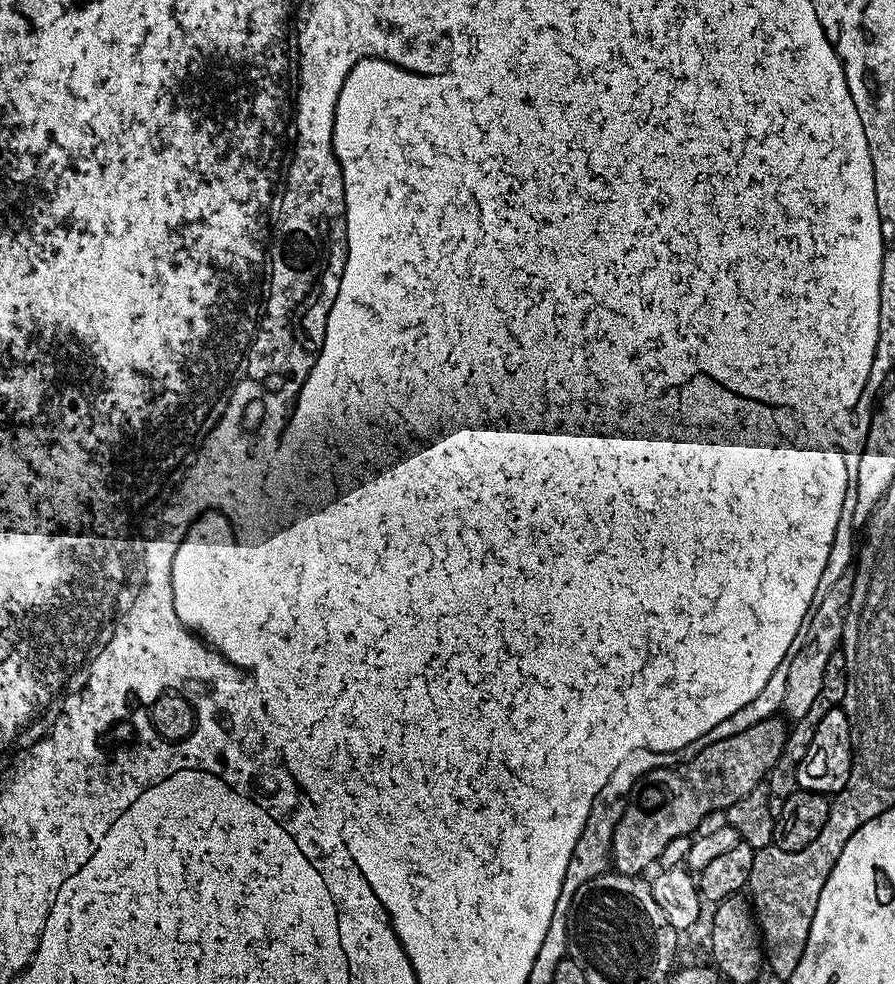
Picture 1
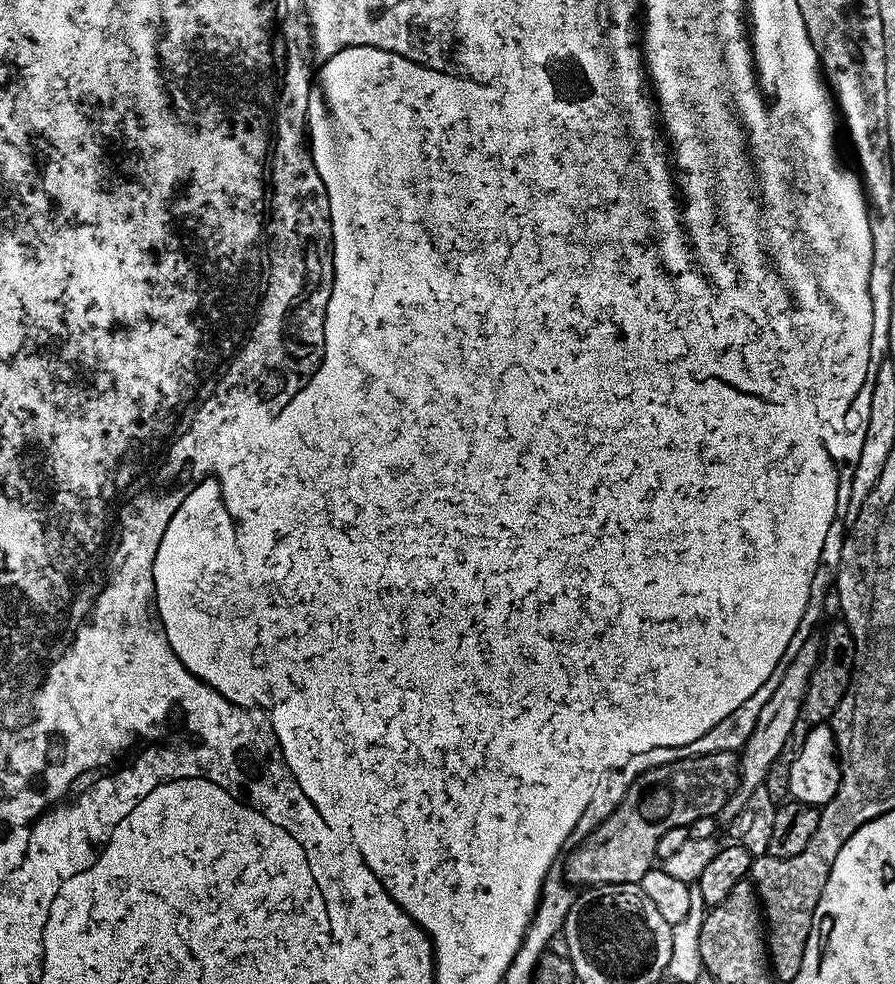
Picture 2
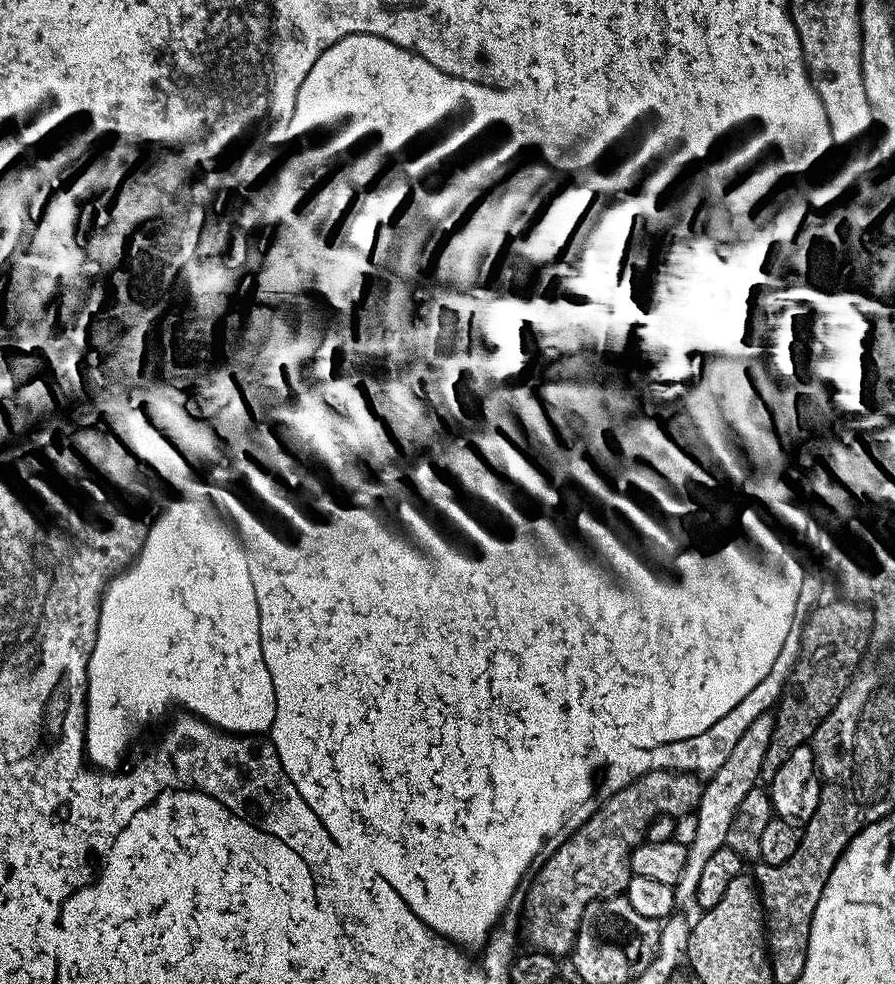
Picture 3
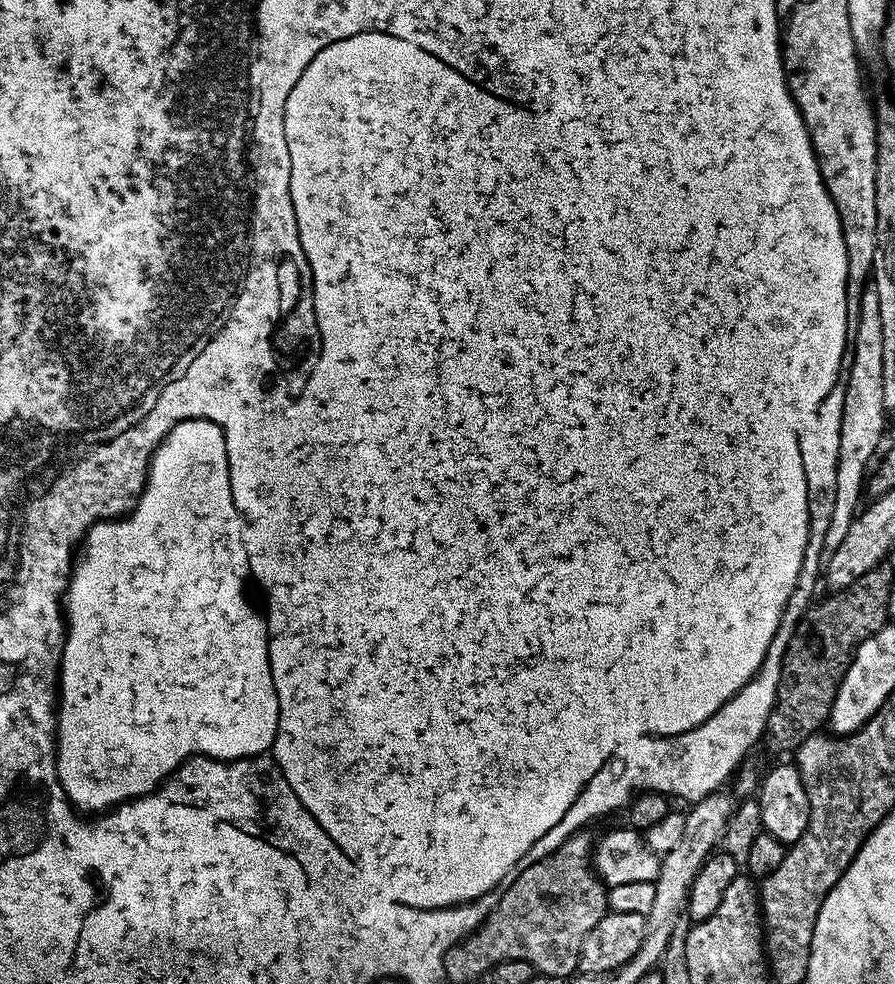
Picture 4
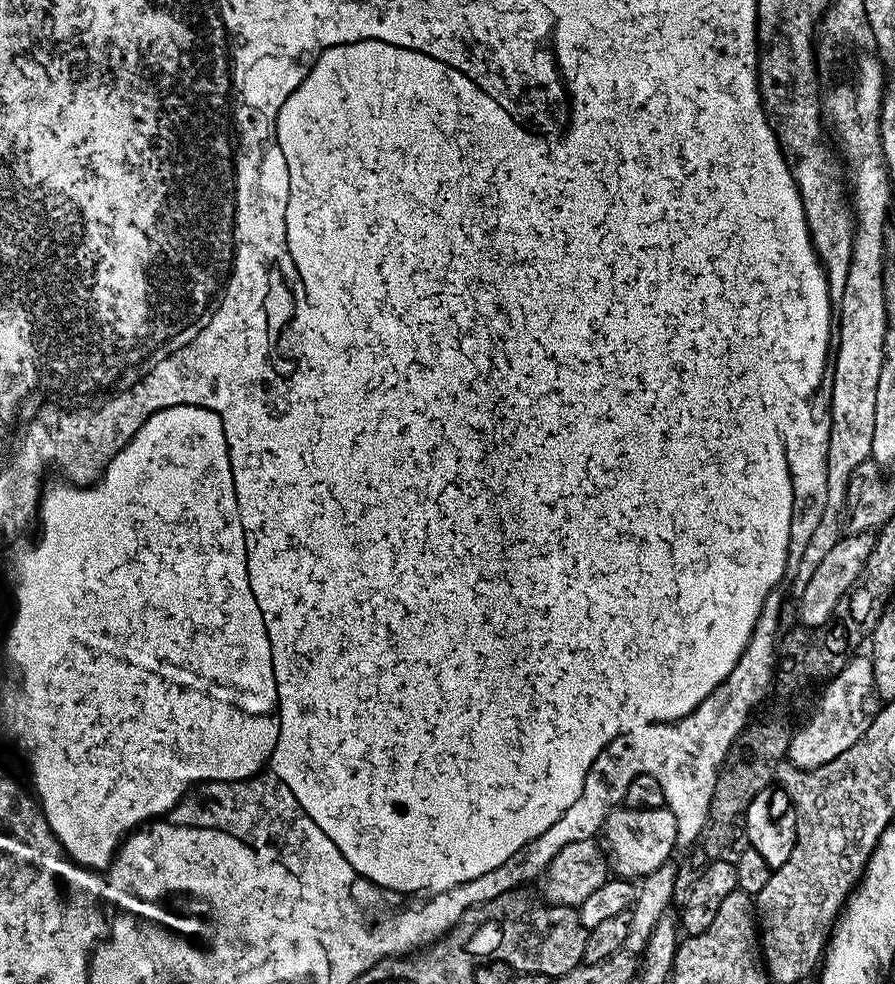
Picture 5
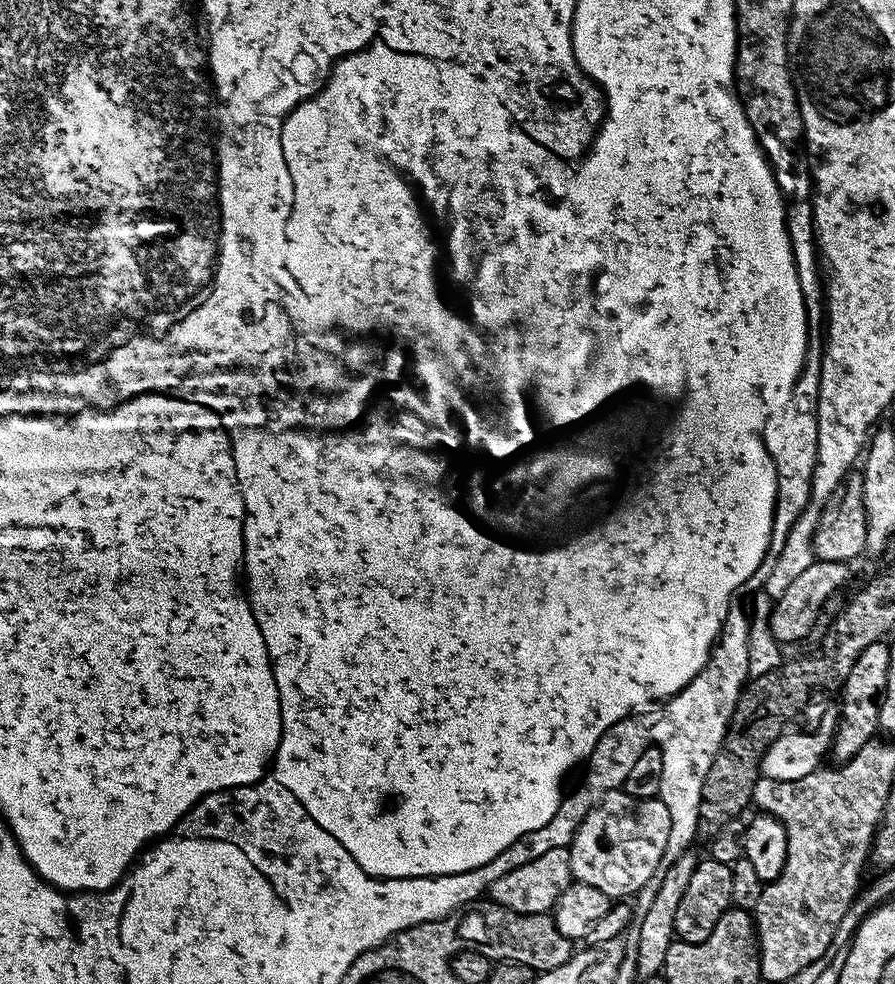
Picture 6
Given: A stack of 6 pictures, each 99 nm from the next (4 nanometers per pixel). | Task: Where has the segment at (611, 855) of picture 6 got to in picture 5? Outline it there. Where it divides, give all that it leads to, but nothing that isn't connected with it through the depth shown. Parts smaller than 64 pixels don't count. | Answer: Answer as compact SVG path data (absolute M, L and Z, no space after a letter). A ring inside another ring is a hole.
M617 806L604 820L603 836L606 848L608 843L611 871L620 878L643 878L673 859L672 852L677 851L678 822L671 808L667 806L654 810L634 810Z

